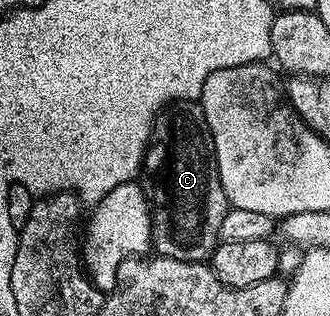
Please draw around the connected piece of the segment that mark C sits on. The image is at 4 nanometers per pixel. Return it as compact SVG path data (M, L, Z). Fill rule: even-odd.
M177 100L164 107L156 115L152 126L152 136L142 163L142 185L144 195L152 212L152 246L161 258L173 258L183 262L207 263L221 241L219 229L223 217L230 209L230 203L224 190L208 190L212 174L218 172L216 149L212 146L212 137L206 124L204 109L196 100Z

